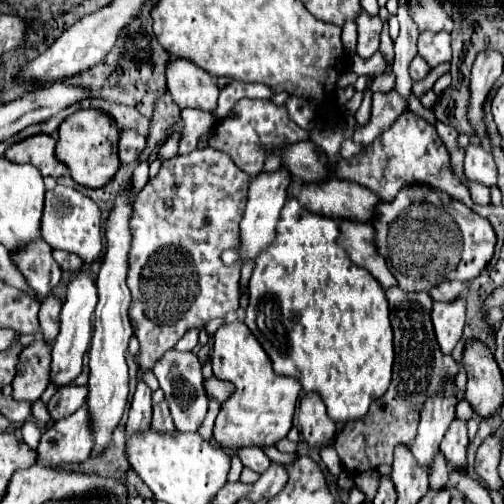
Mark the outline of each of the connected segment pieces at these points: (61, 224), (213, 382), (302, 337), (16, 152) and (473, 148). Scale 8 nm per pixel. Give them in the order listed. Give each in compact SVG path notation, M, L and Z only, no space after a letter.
M56 185L52 191L46 191L44 215L42 215L42 237L52 249L64 249L68 253L76 253L84 263L92 265L102 255L102 217L98 205L82 195L80 191Z
M212 377L210 381L204 381L204 385L206 385L206 393L208 393L208 397L214 397L214 399L218 399L220 403L222 403L222 401L226 401L226 399L230 397L232 389L234 389L230 383L218 381L216 377Z
M288 199L278 227L276 227L276 239L270 243L270 247L260 253L256 257L256 265L250 277L250 305L246 309L246 325L250 327L250 331L254 333L254 337L258 339L258 343L262 345L262 349L268 353L272 367L278 375L282 377L296 377L302 385L302 391L306 393L318 393L328 409L328 417L336 423L344 423L344 421L356 421L360 417L364 417L364 413L368 413L368 407L372 403L372 399L382 397L392 381L392 365L394 365L394 345L392 345L392 327L390 327L390 319L388 319L388 301L384 297L384 289L380 287L380 283L362 267L354 265L348 255L344 253L344 249L340 249L336 245L336 237L338 237L338 223L334 219L304 211L296 199Z
M40 133L12 145L6 151L6 159L12 163L30 163L38 167L42 175L64 177L68 175L68 167L62 165L62 161L58 161L58 157L54 155L54 145L56 145L54 137Z
M470 143L466 147L466 161L464 161L466 177L474 183L480 183L488 189L498 185L498 171L492 159L492 153L482 147L480 143Z

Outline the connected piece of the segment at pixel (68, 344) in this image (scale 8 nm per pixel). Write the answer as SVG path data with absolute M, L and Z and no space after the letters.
M80 271L72 283L68 285L68 295L66 301L62 305L62 313L60 313L60 333L52 345L52 365L50 365L50 383L56 387L64 387L70 385L82 371L82 359L84 353L90 347L90 337L92 337L92 313L96 307L98 295L96 295L96 285L90 277L90 273Z

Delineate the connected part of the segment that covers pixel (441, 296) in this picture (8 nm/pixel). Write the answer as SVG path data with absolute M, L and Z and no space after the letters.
M444 281L444 283L436 285L436 289L430 289L430 297L434 301L450 303L450 301L456 301L464 291L466 291L464 283L460 283L460 281Z

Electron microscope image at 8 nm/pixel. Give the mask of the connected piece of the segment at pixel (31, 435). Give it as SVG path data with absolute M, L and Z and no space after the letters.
M26 421L26 423L22 425L22 435L24 435L24 443L28 443L30 449L36 449L42 433L40 433L40 429L36 427L34 421Z

